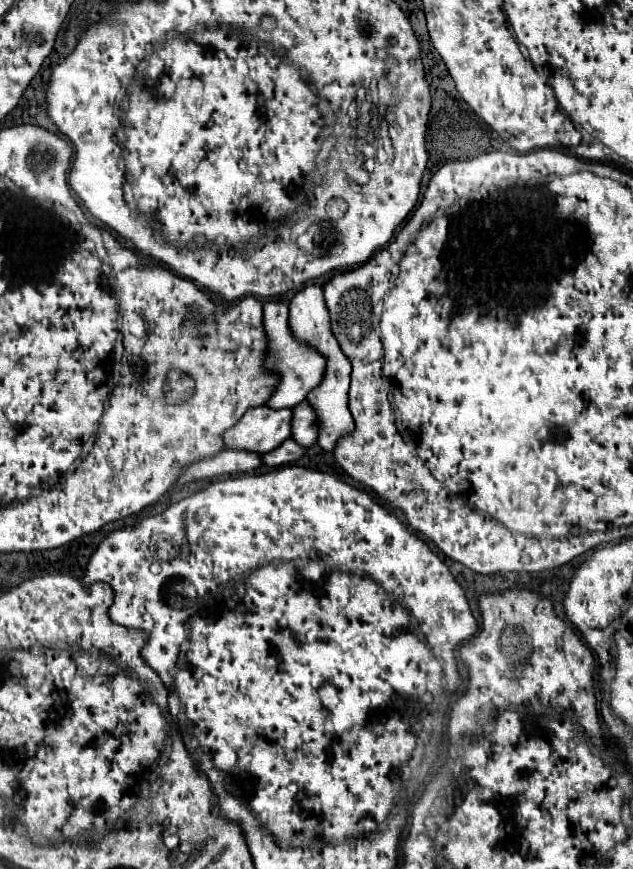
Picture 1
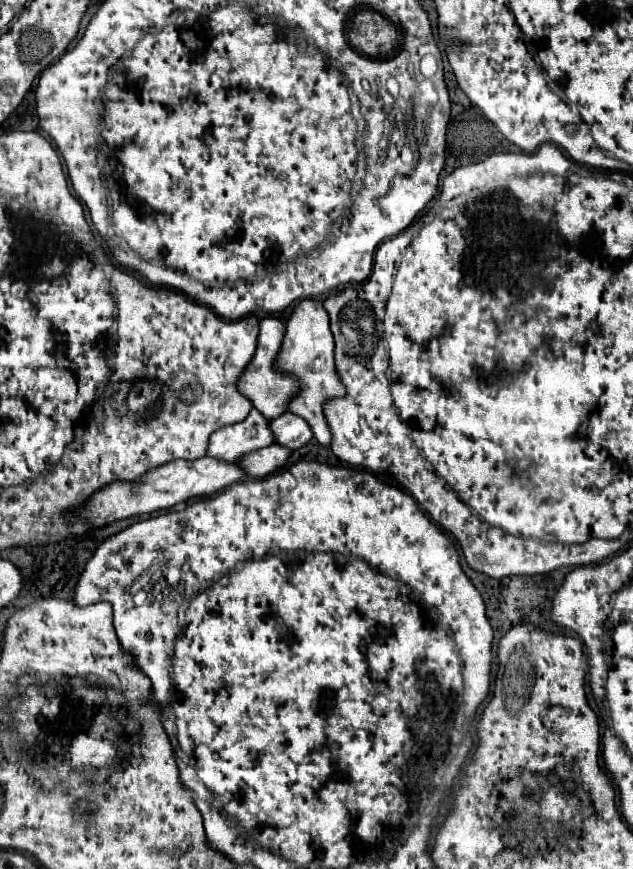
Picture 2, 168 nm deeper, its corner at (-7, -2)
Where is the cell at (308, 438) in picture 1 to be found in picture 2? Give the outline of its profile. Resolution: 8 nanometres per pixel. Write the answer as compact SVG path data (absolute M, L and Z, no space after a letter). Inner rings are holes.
M284 412L282 416L270 420L270 430L274 434L276 444L288 448L288 450L296 450L302 448L310 438L312 438L312 430L306 424L306 420Z

